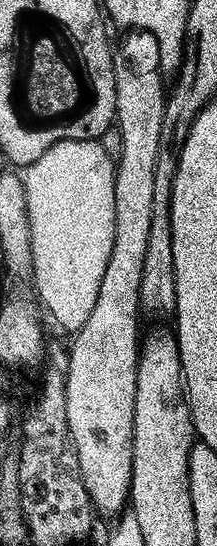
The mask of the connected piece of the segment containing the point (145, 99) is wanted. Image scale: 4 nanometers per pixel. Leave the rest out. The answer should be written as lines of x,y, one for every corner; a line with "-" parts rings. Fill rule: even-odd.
129,30
128,35
119,44
115,44
112,52
112,68
114,69
114,93
116,94
116,118
115,130
120,130
120,159
115,160
116,180
114,181
114,249
110,249
110,261
106,261
106,274
102,277
102,285
98,289
98,301
94,301
94,310
82,329
71,336
72,352
68,355
68,367
66,366
66,421
68,422
68,438
76,449
78,465
82,473
82,481
86,485
86,493
90,493
90,501
97,512
116,517
125,510
130,499
132,489
132,430
134,429
134,401
136,400
136,366
140,363
140,345
142,332
140,333
139,319
142,319
140,309
140,290
142,289
142,265
146,261
146,244
150,238
150,221
154,214
154,165
158,161
158,145
162,137
162,117
164,116
164,100
166,98
165,76
162,74
160,54
158,53
158,41
145,31

